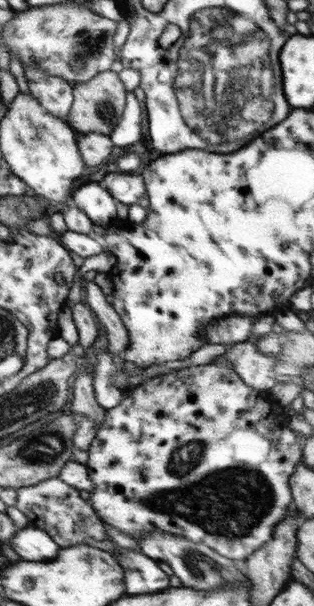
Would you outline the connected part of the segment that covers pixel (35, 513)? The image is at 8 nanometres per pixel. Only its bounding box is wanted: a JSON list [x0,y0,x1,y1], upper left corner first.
[16,477,120,554]

